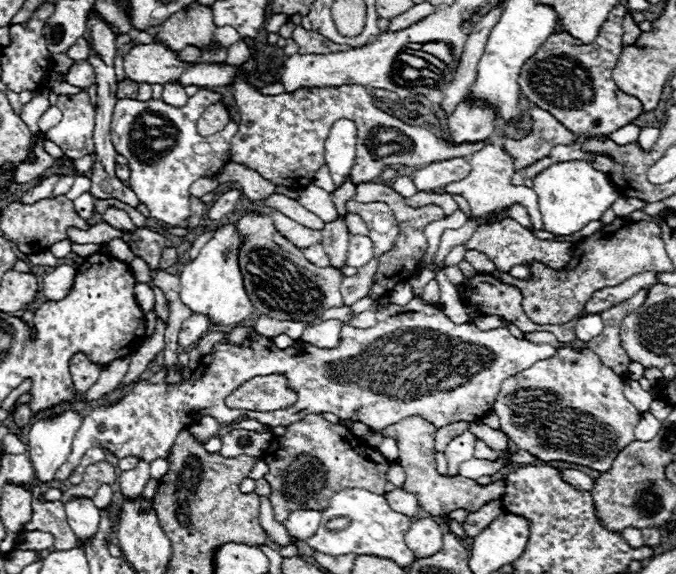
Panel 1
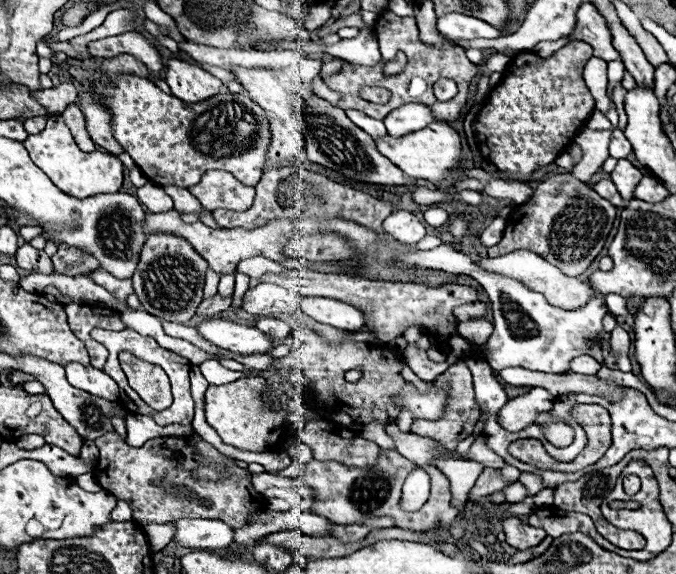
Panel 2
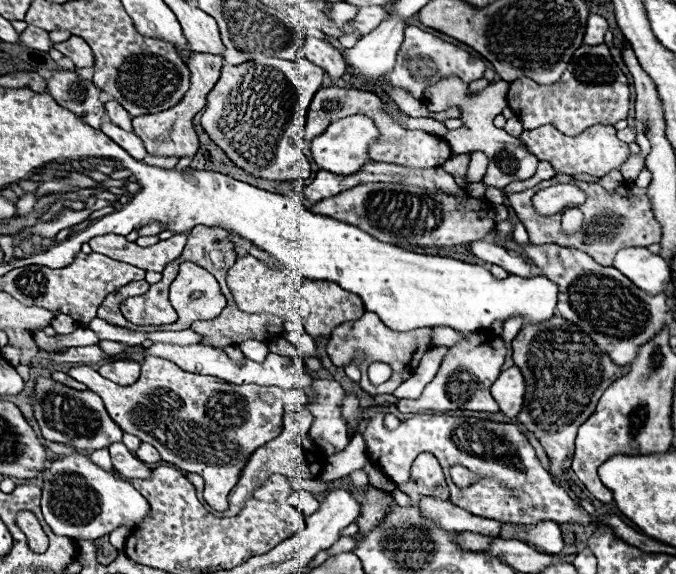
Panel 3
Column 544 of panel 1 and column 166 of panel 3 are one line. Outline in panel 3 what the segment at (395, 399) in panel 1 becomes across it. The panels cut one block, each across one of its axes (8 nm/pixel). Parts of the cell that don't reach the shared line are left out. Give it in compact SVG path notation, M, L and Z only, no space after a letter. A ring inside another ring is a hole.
M152 344L150 348L144 348L140 352L136 352L134 356L122 356L122 358L130 358L140 362L144 356L160 356L166 360L172 360L174 364L178 364L180 368L194 372L194 374L208 374L208 376L216 376L222 378L230 384L258 384L258 386L278 386L278 388L304 388L304 392L310 396L310 384L312 378L304 372L304 366L296 364L292 358L288 356L278 356L278 354L268 354L264 362L254 362L244 358L242 364L236 364L228 358L228 354L220 348L212 348L212 346L204 346L204 344L194 344L194 346L176 346L176 344Z

